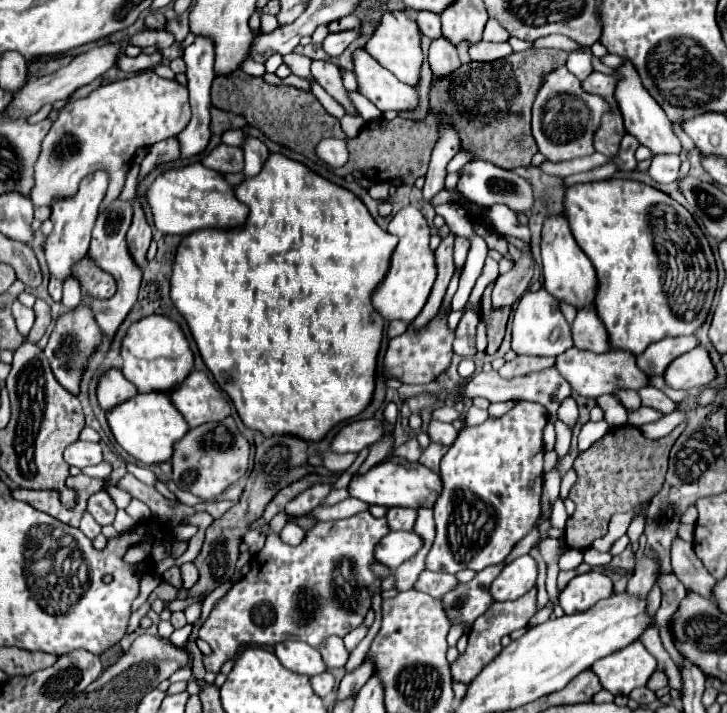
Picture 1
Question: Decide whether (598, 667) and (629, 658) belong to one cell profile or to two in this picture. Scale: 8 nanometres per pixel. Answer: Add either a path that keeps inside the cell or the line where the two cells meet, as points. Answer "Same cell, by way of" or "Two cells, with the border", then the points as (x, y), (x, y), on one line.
Same cell, by way of (621, 655)

